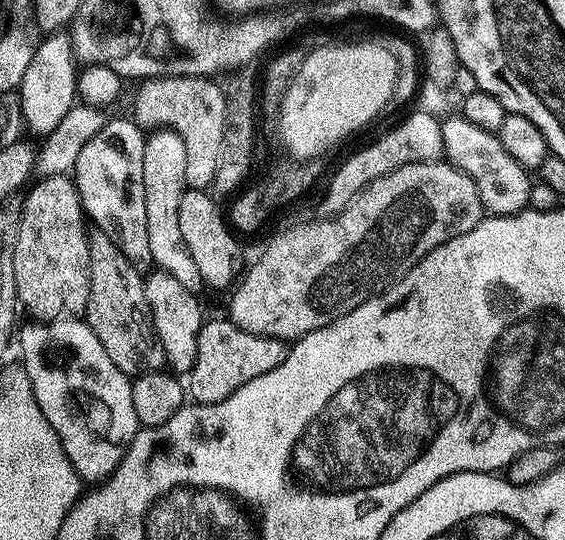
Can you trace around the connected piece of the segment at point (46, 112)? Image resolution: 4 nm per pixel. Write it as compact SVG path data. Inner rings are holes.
M53 32L45 36L41 43L36 43L31 64L27 64L27 72L23 72L19 87L21 120L28 133L30 130L38 136L50 134L59 124L59 120L67 116L77 98L78 73L73 57L73 41L68 33Z

